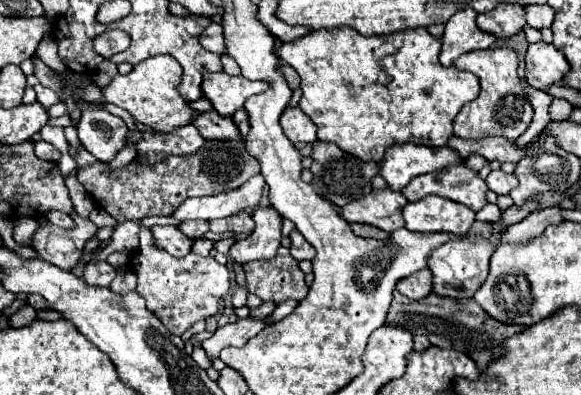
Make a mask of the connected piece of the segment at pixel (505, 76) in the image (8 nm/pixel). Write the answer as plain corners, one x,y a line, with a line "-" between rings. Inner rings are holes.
485,49
485,51
473,51
465,53
453,63
457,69
471,71
481,81
481,93
475,101
467,103
455,117
453,127
455,135
463,139
487,139
487,137
505,137
515,141
531,123
533,107
527,101
517,75
517,55
513,49

